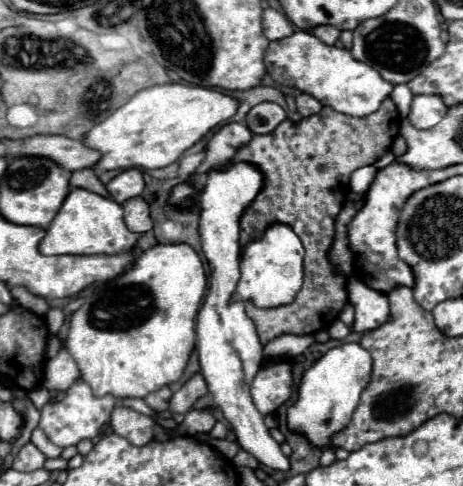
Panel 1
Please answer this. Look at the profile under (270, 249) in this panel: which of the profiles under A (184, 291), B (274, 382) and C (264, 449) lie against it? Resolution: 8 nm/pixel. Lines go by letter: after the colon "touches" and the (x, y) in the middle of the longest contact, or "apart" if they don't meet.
A: apart
B: apart
C: touches (238, 278)

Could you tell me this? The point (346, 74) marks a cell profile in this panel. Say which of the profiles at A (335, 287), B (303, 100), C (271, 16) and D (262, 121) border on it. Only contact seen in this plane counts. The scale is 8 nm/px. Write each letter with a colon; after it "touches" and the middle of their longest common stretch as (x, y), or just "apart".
A: touches (356, 116)
B: touches (311, 96)
C: touches (283, 37)
D: apart

